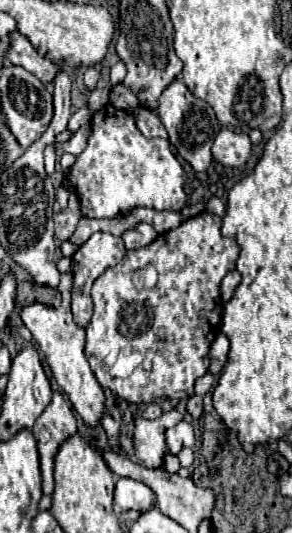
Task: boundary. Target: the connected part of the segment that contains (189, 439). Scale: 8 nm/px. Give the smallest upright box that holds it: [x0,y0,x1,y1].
[165,420,195,454]

